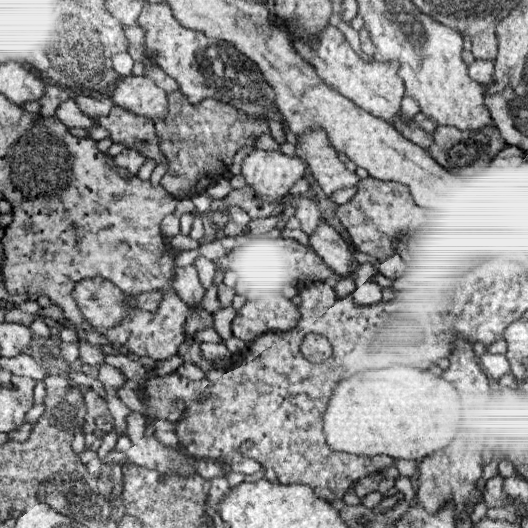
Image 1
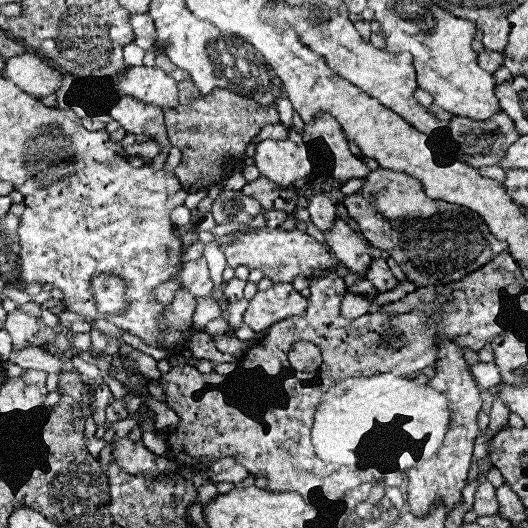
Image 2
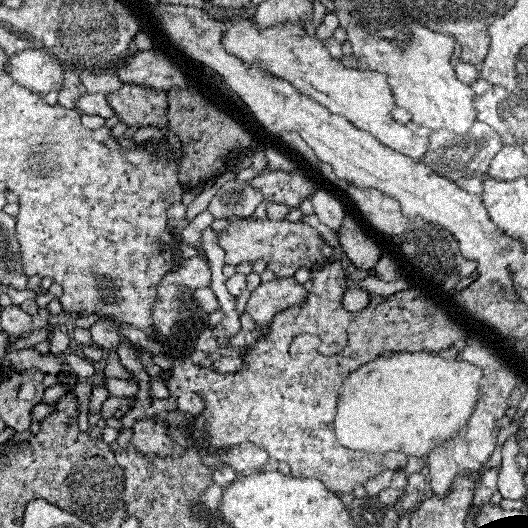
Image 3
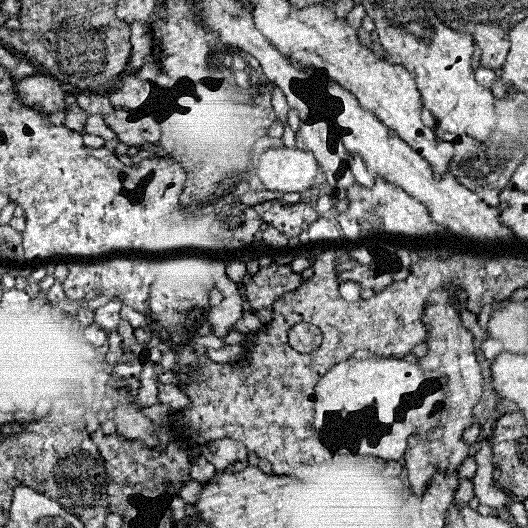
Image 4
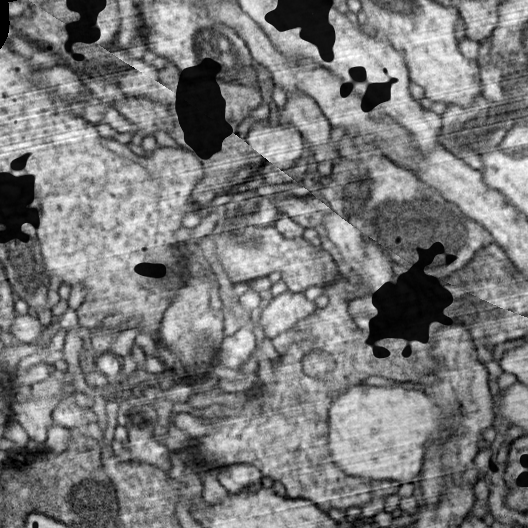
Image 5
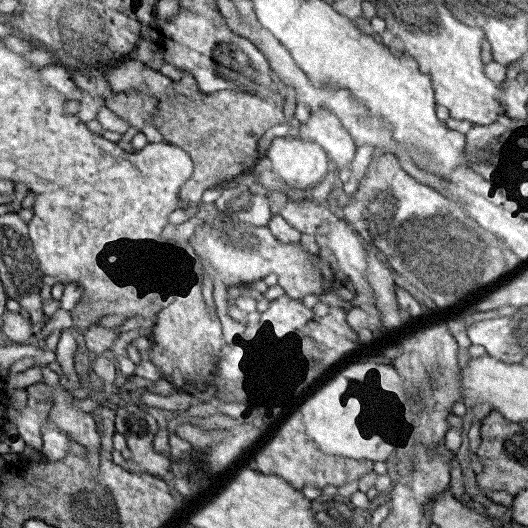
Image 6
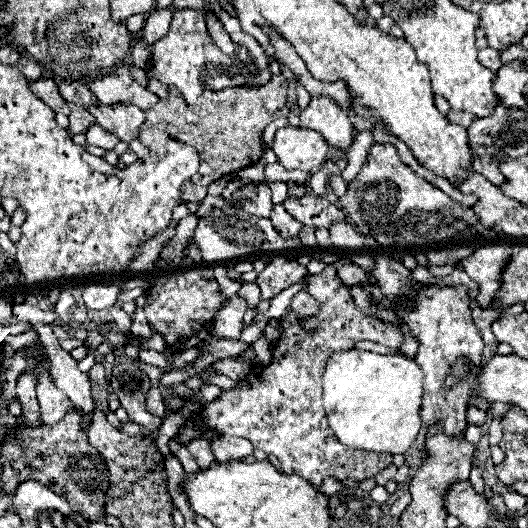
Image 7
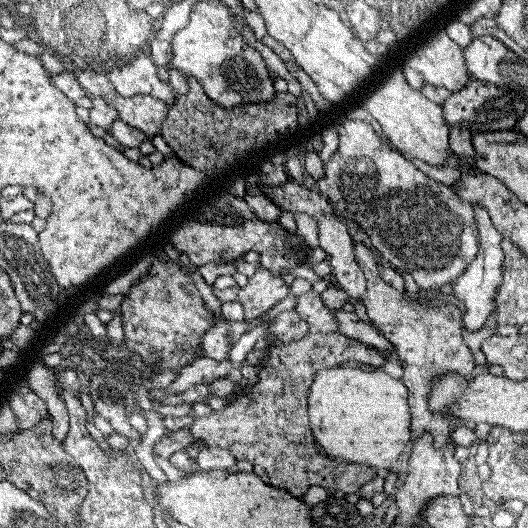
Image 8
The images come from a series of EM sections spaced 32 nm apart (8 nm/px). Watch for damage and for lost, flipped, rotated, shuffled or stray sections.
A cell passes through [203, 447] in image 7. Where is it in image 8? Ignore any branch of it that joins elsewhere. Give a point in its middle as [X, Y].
[182, 460]

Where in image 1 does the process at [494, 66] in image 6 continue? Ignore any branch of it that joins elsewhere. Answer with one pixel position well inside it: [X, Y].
[480, 71]

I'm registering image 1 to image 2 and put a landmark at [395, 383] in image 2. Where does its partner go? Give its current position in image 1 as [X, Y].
[406, 374]

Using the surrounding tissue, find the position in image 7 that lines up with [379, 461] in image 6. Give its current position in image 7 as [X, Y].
[398, 453]

